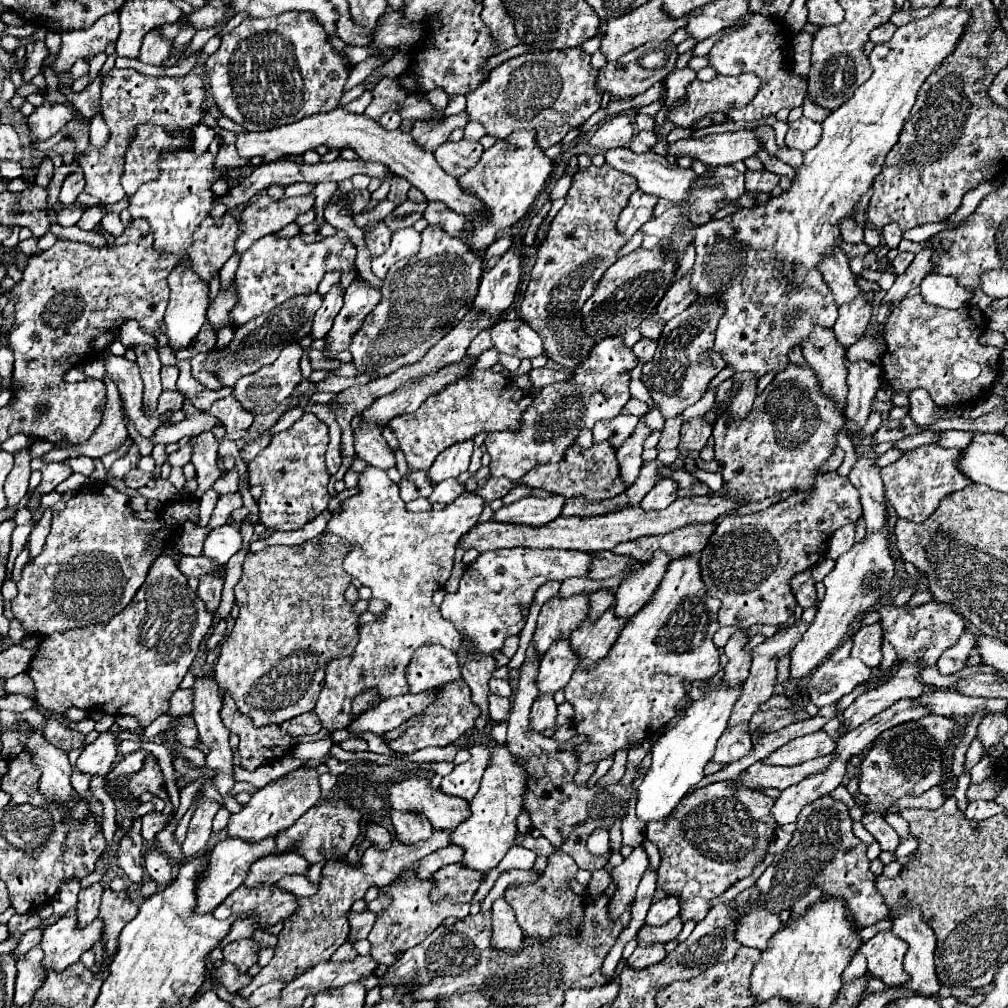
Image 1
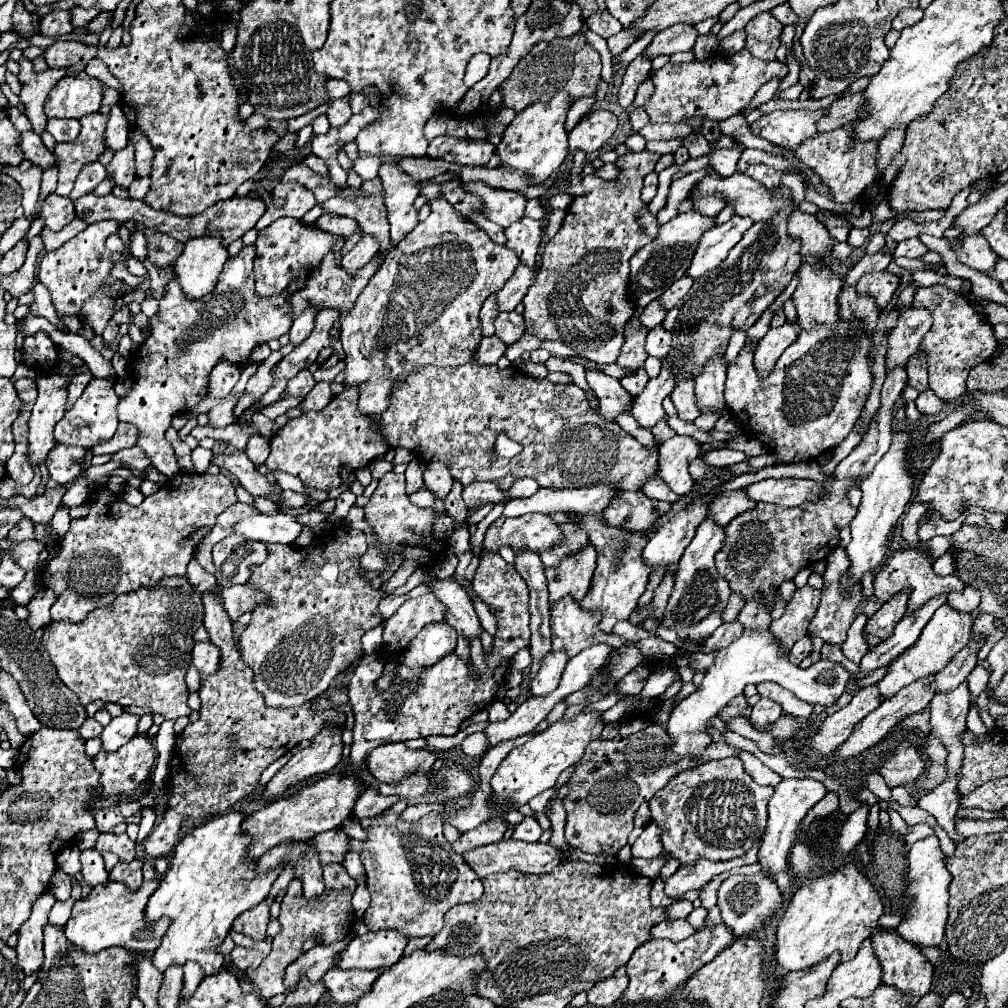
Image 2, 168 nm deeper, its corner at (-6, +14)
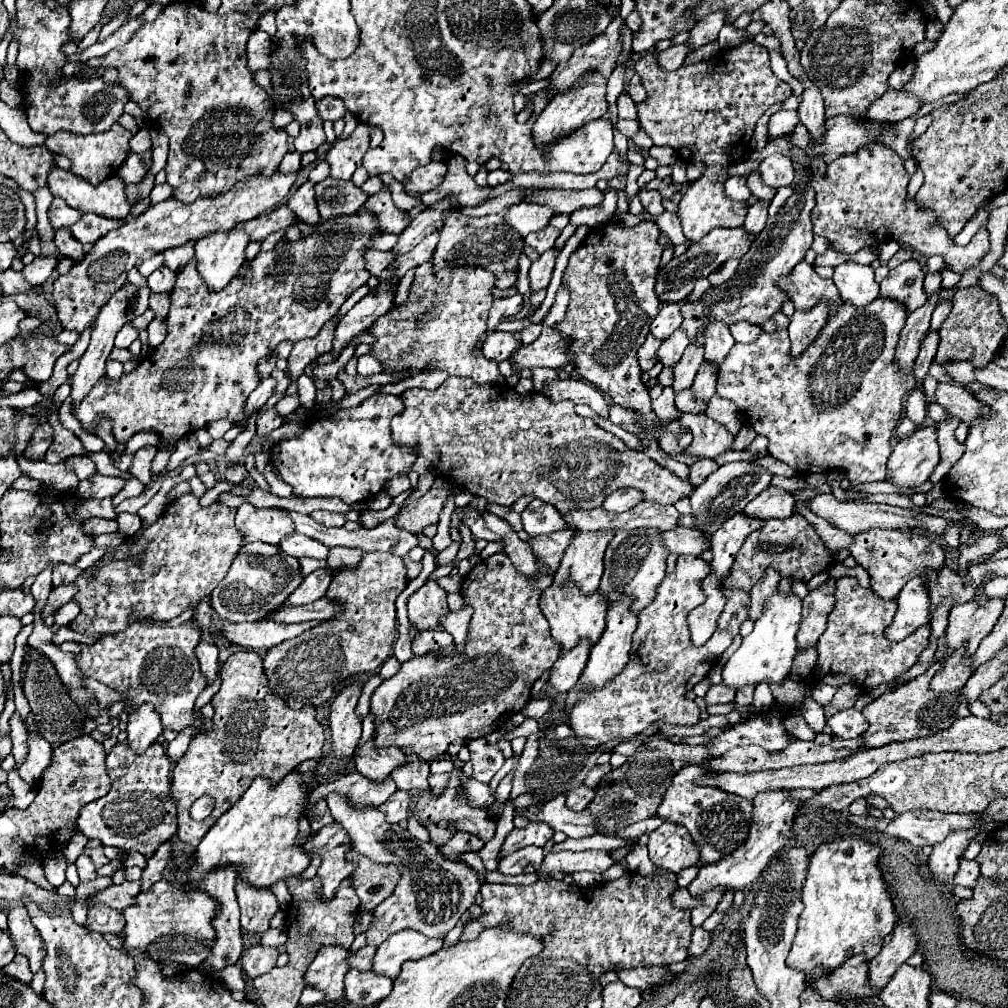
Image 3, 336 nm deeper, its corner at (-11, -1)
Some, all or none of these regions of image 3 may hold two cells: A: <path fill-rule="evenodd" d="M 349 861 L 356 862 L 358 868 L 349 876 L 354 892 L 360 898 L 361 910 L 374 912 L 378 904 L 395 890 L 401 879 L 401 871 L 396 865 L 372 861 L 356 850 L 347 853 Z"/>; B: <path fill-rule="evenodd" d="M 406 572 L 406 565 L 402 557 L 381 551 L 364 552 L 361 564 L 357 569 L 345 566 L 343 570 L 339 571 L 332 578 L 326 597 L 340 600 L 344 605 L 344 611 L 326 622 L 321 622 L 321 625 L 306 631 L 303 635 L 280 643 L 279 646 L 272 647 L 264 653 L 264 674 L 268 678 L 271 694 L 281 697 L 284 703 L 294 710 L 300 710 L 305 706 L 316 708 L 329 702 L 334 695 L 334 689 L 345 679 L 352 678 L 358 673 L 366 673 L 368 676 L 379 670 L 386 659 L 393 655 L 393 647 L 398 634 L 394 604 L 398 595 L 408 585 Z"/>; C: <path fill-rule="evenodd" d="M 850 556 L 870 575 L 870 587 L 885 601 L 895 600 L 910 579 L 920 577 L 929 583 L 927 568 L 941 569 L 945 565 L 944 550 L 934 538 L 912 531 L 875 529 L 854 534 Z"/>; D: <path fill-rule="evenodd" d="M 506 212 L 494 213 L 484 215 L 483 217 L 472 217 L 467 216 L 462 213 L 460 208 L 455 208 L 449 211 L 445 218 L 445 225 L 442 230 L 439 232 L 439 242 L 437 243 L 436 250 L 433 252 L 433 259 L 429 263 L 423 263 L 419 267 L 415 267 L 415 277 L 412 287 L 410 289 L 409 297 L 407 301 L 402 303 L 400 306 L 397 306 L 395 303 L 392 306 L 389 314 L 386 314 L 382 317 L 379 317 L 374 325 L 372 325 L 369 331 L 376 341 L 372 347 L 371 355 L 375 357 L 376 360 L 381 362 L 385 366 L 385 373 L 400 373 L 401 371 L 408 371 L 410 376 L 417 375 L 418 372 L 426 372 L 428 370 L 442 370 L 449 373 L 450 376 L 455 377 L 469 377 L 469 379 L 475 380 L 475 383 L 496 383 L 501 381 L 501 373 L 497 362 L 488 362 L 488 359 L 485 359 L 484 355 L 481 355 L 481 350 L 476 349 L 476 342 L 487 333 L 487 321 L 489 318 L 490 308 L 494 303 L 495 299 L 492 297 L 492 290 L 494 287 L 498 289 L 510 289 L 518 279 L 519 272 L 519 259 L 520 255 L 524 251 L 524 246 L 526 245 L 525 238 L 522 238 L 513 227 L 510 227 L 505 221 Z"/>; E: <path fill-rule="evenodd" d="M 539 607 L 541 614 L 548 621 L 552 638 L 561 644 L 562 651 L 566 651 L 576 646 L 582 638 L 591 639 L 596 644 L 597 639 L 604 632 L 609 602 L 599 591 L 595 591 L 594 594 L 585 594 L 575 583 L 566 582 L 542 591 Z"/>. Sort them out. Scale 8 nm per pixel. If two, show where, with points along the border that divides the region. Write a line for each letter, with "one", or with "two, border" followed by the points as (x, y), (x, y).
A: one
B: one
C: one
D: two, border (431, 261), (434, 271), (452, 266), (479, 266), (492, 275), (495, 286)
E: one

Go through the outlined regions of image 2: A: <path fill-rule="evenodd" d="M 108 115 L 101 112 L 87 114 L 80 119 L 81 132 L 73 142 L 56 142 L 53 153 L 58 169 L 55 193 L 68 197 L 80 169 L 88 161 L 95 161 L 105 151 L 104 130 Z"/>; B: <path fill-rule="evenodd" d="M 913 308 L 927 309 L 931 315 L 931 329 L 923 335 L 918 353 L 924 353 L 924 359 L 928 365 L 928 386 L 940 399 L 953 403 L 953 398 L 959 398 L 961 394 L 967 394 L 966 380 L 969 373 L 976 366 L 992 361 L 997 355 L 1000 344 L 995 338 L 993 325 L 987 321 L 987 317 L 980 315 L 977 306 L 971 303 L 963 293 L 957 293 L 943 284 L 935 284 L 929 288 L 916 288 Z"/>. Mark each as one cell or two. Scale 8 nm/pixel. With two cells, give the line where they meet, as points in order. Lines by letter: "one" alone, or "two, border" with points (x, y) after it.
A: one
B: one

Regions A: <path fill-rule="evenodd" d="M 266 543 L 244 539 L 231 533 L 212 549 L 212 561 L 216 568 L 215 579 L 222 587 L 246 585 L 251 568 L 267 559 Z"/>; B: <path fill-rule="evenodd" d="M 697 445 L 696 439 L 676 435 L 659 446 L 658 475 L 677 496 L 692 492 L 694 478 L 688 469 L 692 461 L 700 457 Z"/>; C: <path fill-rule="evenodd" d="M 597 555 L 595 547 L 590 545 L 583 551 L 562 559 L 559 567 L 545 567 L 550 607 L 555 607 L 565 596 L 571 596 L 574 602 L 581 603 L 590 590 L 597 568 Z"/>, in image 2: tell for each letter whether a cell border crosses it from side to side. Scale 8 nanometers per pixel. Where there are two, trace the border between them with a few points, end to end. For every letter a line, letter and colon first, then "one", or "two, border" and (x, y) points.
A: one
B: one
C: one

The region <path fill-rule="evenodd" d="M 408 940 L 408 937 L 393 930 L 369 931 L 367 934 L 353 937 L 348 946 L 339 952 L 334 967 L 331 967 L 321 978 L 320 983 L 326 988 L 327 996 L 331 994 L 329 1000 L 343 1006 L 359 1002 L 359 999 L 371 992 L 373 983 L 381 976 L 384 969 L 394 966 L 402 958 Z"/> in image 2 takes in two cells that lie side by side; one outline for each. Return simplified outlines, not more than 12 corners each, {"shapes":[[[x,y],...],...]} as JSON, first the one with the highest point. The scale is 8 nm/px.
{"shapes":[[[389,930],[356,935],[336,957],[343,970],[387,969],[408,937]],[[331,967],[321,978],[329,1000],[356,1004],[384,969]]]}

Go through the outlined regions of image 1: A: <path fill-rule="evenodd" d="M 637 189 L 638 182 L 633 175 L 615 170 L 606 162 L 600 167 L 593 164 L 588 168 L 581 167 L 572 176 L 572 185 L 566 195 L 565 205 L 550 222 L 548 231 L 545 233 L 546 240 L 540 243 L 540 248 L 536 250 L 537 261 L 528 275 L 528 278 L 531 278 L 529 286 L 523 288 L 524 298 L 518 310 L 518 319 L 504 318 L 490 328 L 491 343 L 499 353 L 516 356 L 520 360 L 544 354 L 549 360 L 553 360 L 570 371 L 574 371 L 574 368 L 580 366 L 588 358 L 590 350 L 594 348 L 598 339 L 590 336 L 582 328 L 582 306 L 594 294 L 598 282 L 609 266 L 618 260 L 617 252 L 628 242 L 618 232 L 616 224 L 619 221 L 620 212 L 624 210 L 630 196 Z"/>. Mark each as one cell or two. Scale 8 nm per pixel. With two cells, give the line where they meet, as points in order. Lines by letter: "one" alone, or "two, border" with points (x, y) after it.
A: two, border (518, 319), (524, 321), (539, 336), (544, 353)

